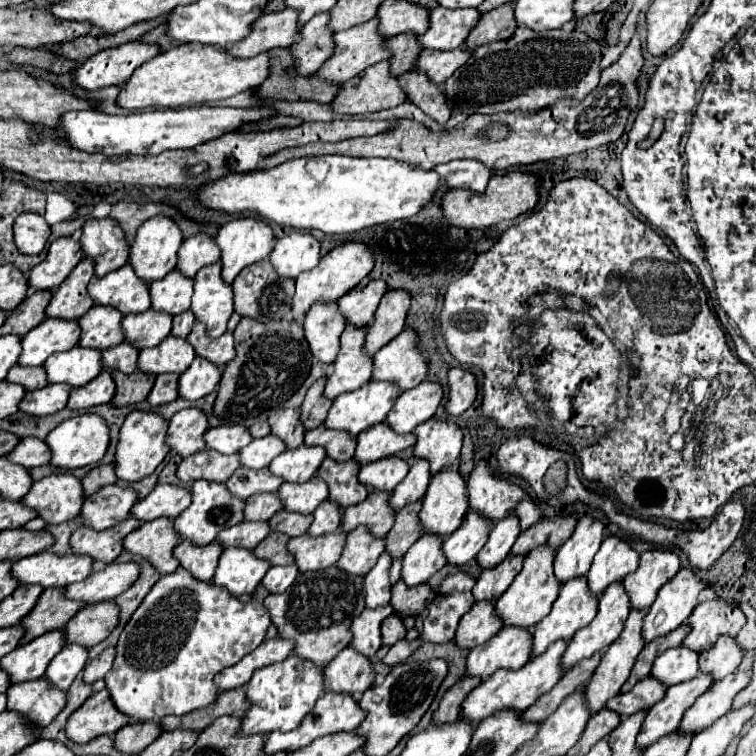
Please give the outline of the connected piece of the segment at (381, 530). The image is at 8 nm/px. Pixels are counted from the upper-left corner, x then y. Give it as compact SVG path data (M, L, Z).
M370 491L366 501L344 509L340 531L350 533L352 529L366 525L374 537L384 537L394 525L394 511L388 507L388 495L390 493Z

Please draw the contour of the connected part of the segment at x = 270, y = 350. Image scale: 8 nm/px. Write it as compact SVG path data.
M240 319L234 341L236 357L224 367L214 401L214 415L222 423L240 423L240 415L242 421L256 419L264 411L280 407L302 387L312 365L302 325L296 321L260 323L256 319Z

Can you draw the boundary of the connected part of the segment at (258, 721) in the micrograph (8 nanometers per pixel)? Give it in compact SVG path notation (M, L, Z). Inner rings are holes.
M290 655L280 663L256 669L244 689L250 707L242 717L238 735L268 735L272 731L292 731L314 707L316 699L324 695L322 671L312 661L300 659L296 655Z

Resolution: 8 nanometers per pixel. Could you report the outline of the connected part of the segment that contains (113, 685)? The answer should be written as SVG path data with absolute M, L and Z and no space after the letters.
M176 569L176 573L170 573L170 575L162 575L156 585L150 589L150 593L144 597L144 601L140 603L140 607L134 611L134 615L130 617L130 621L126 623L124 631L120 633L120 639L118 639L118 645L116 645L116 659L114 659L114 667L108 671L108 675L104 677L106 681L106 689L110 693L110 699L114 701L116 709L124 715L130 717L130 721L160 721L162 717L166 715L186 715L194 709L200 709L200 707L206 707L210 705L216 695L218 695L218 689L214 687L212 683L212 677L222 671L224 667L230 667L234 663L238 663L244 655L248 655L250 651L254 651L262 641L264 641L264 635L266 635L266 629L270 625L270 617L262 605L262 599L268 595L268 591L264 587L258 587L256 593L254 593L254 599L250 603L242 603L240 599L236 597L228 597L228 591L224 587L218 587L218 585L212 585L212 583L202 583L202 581L196 581L188 571L184 569Z

